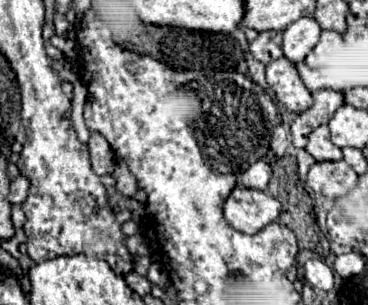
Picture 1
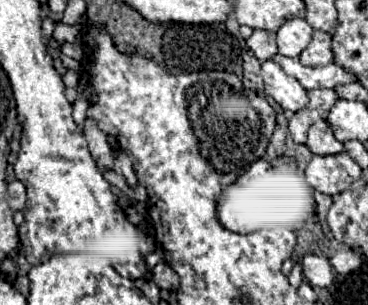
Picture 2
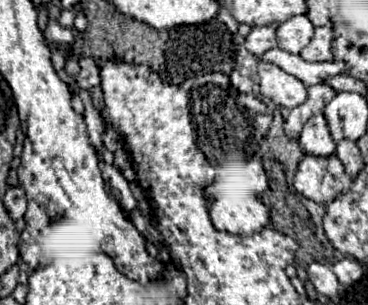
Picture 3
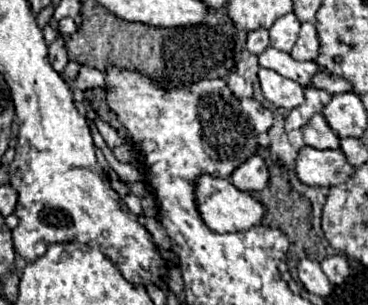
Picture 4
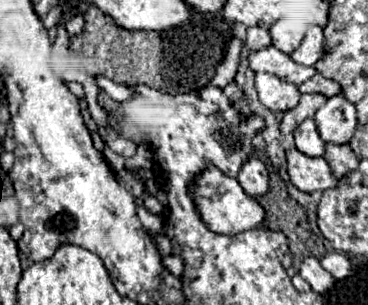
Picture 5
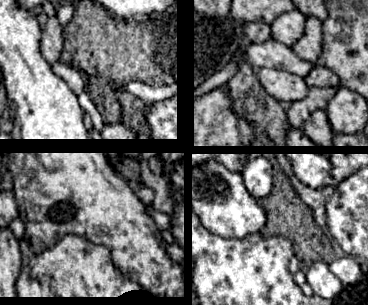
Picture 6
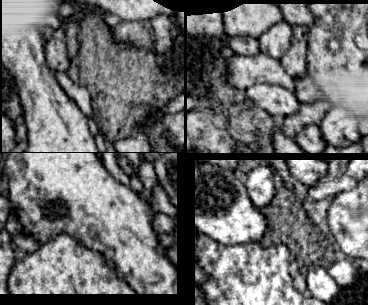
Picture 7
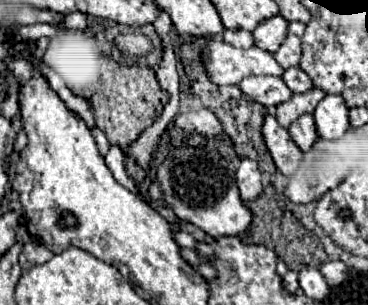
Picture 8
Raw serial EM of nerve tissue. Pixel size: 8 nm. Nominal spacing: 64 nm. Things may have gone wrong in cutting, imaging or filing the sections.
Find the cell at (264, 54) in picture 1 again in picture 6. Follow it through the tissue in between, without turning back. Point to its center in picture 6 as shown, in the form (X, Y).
(260, 32)

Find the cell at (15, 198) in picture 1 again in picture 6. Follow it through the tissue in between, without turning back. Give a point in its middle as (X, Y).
(4, 209)

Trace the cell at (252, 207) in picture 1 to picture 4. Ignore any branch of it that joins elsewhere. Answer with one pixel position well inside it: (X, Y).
(223, 209)

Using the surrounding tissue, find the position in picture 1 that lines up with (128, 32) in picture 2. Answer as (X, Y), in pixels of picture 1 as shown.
(127, 38)

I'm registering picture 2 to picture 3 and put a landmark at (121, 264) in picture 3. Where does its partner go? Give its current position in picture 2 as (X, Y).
(117, 263)

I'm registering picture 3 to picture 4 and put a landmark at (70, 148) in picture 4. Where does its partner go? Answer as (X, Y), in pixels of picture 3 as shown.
(72, 152)

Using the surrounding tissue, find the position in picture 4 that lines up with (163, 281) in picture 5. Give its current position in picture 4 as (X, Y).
(167, 271)

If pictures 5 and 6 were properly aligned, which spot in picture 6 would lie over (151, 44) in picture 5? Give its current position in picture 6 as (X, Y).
(143, 28)

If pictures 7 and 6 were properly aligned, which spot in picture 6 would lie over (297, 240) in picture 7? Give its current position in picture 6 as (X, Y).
(294, 237)

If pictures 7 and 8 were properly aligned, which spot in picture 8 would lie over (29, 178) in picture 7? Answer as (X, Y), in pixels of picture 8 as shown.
(36, 189)

